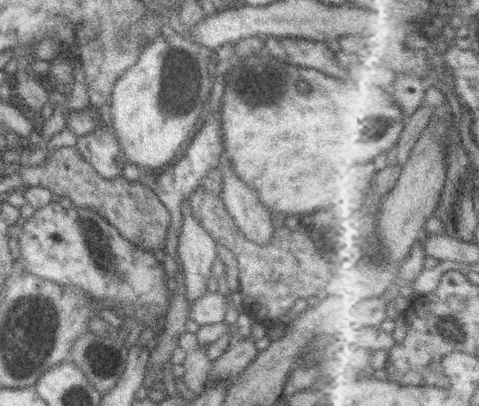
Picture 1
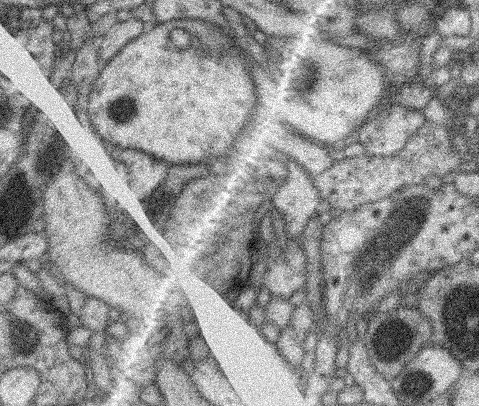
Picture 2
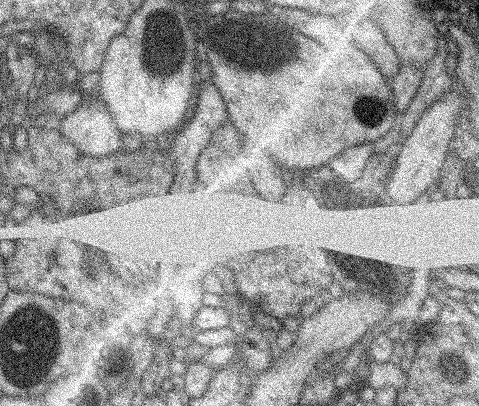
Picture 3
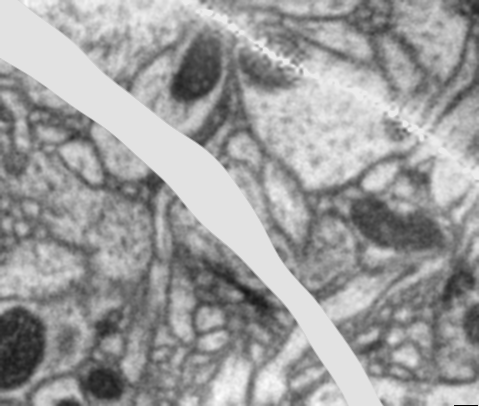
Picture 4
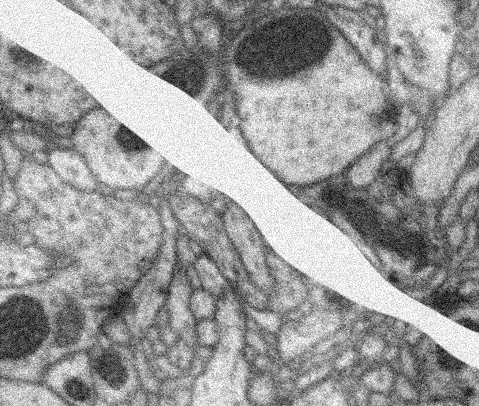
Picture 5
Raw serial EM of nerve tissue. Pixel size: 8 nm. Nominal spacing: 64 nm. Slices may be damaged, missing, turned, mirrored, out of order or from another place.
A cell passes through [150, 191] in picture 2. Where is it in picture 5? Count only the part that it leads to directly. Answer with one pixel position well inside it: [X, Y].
[365, 170]

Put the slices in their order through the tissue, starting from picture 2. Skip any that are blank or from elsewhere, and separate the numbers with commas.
2, 1, 3, 4, 5

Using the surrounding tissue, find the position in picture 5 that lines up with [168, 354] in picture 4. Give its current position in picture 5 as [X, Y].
[164, 339]

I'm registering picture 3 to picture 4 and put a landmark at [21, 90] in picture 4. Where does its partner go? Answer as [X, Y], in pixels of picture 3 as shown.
[26, 46]

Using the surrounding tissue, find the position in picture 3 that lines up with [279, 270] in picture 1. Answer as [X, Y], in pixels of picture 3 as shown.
[279, 267]

